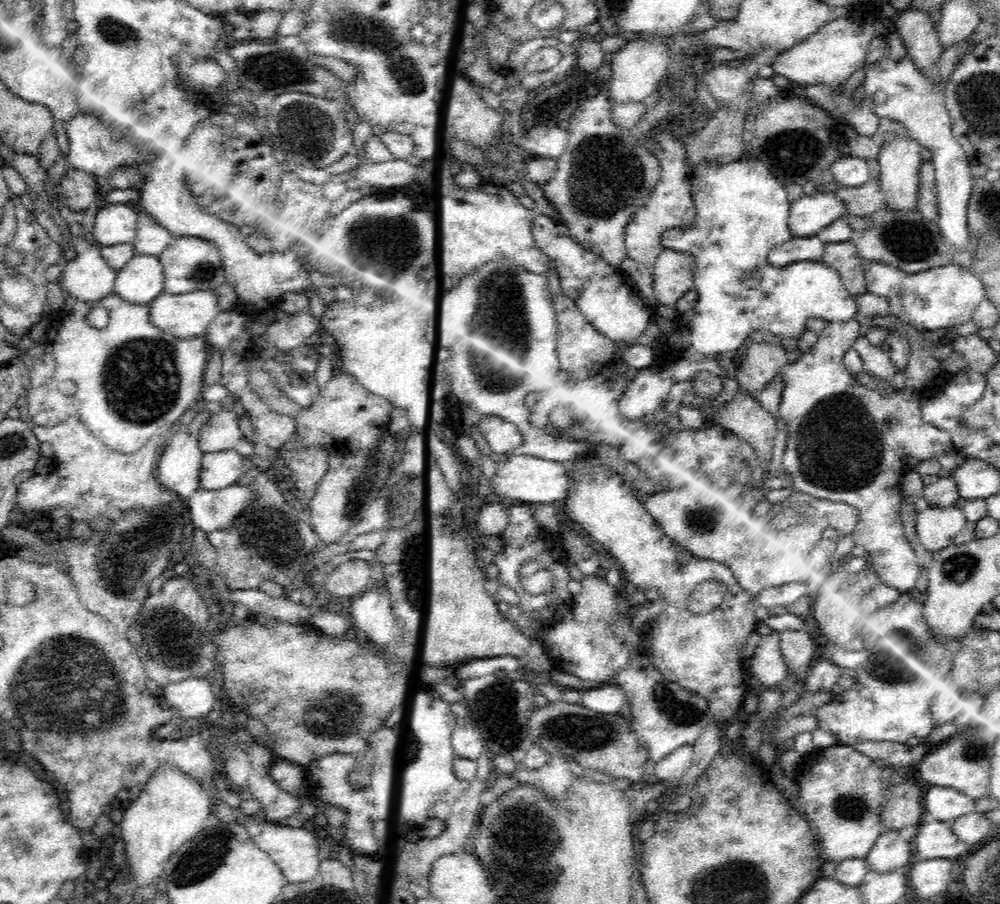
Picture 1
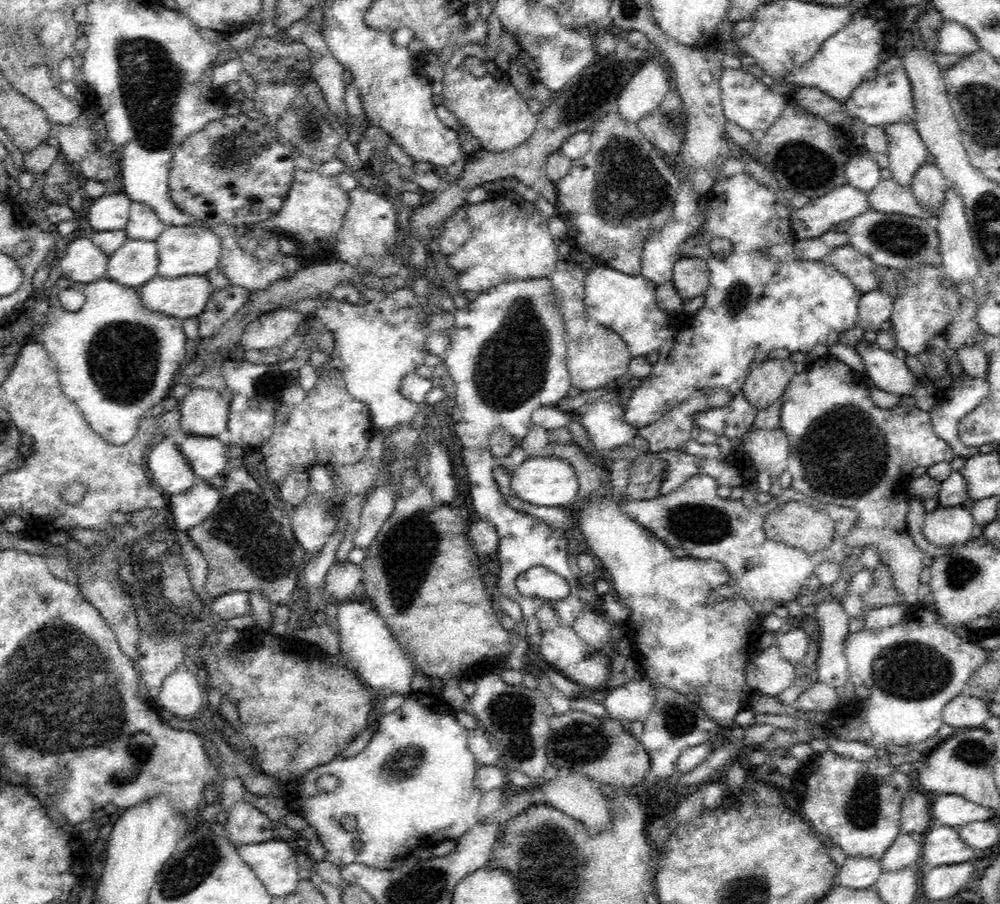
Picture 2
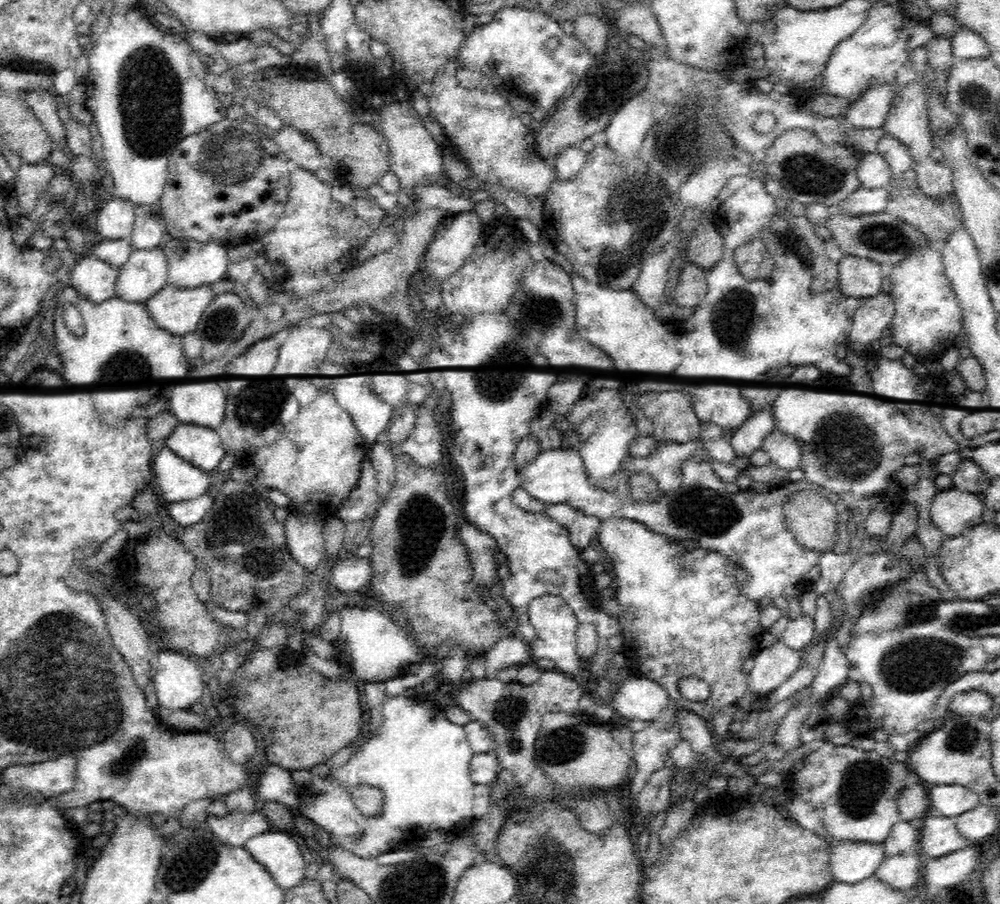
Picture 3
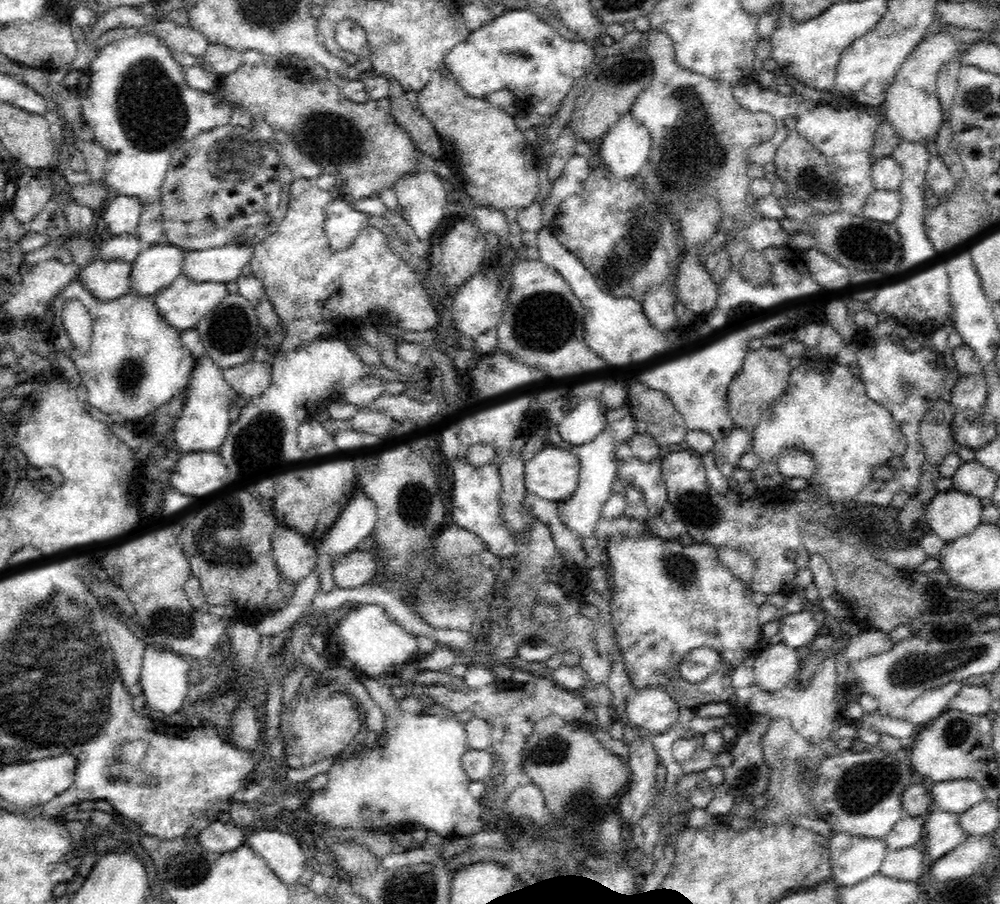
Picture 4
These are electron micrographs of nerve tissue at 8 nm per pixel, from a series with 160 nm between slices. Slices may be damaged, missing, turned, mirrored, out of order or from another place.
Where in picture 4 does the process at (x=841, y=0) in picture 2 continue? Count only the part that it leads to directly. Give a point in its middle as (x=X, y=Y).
(x=802, y=3)

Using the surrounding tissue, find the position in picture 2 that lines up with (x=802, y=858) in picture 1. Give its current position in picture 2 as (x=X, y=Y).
(x=811, y=861)

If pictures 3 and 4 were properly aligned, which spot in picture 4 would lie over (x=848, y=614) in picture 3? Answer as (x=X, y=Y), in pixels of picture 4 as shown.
(x=846, y=617)

